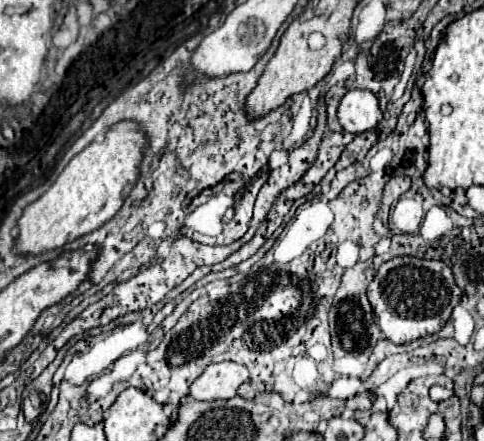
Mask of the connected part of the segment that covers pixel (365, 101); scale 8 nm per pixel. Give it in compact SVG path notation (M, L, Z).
M349 90L339 104L339 122L345 132L363 134L381 122L377 96L369 90Z

